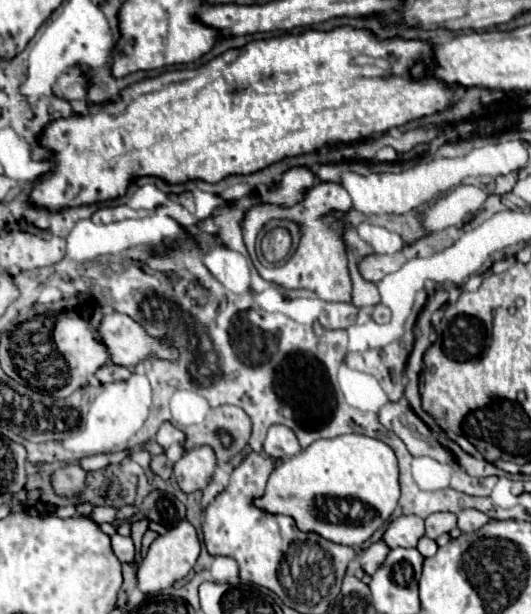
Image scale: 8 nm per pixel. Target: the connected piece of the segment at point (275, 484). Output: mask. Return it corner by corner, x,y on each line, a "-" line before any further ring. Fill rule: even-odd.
344,434
330,440
316,440
306,450
280,462
280,466
272,472
264,498
256,500
258,508
264,508
272,514
292,516
300,530
316,532
336,544
360,546
366,542
382,524
388,522
400,498
398,486
398,464
396,454
382,440
364,436
364,434
-
316,498
346,498
356,500
362,498
362,504
372,510
372,518
366,518
362,524
330,524
318,518

